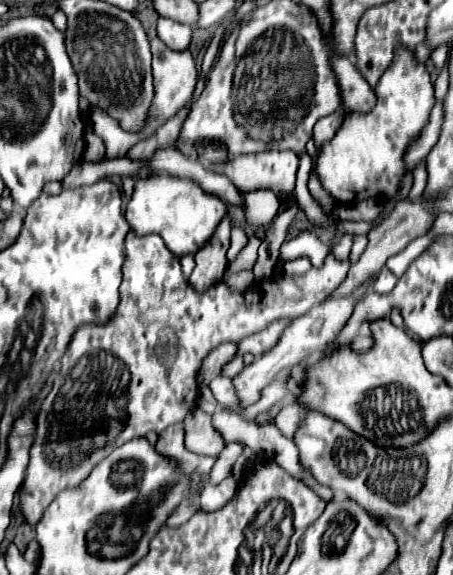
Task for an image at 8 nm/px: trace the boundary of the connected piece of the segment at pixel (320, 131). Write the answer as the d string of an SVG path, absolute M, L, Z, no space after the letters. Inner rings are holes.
M338 109L336 113L332 113L332 115L324 117L324 119L320 119L320 121L314 125L314 135L312 135L312 139L314 139L314 145L316 145L318 151L320 151L320 147L322 147L324 143L328 143L328 141L334 137L334 133L338 131L342 119L344 119L344 111Z

